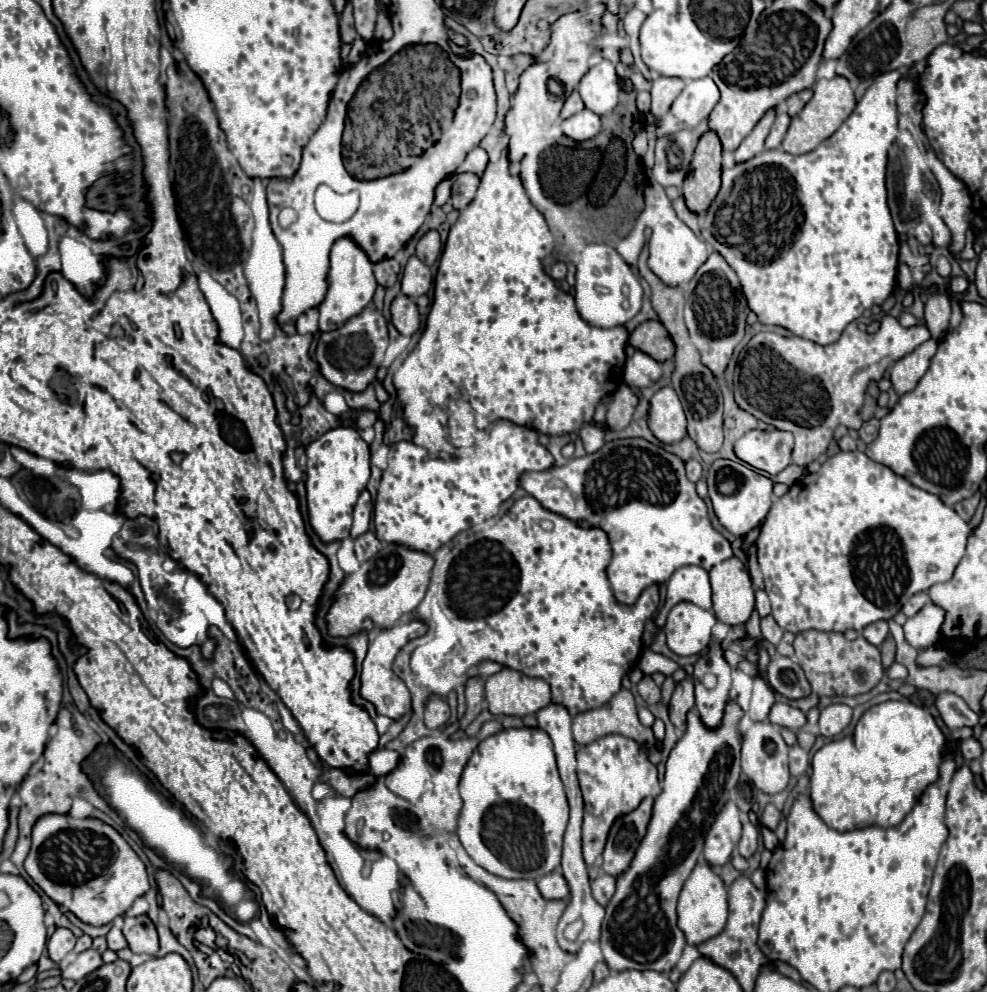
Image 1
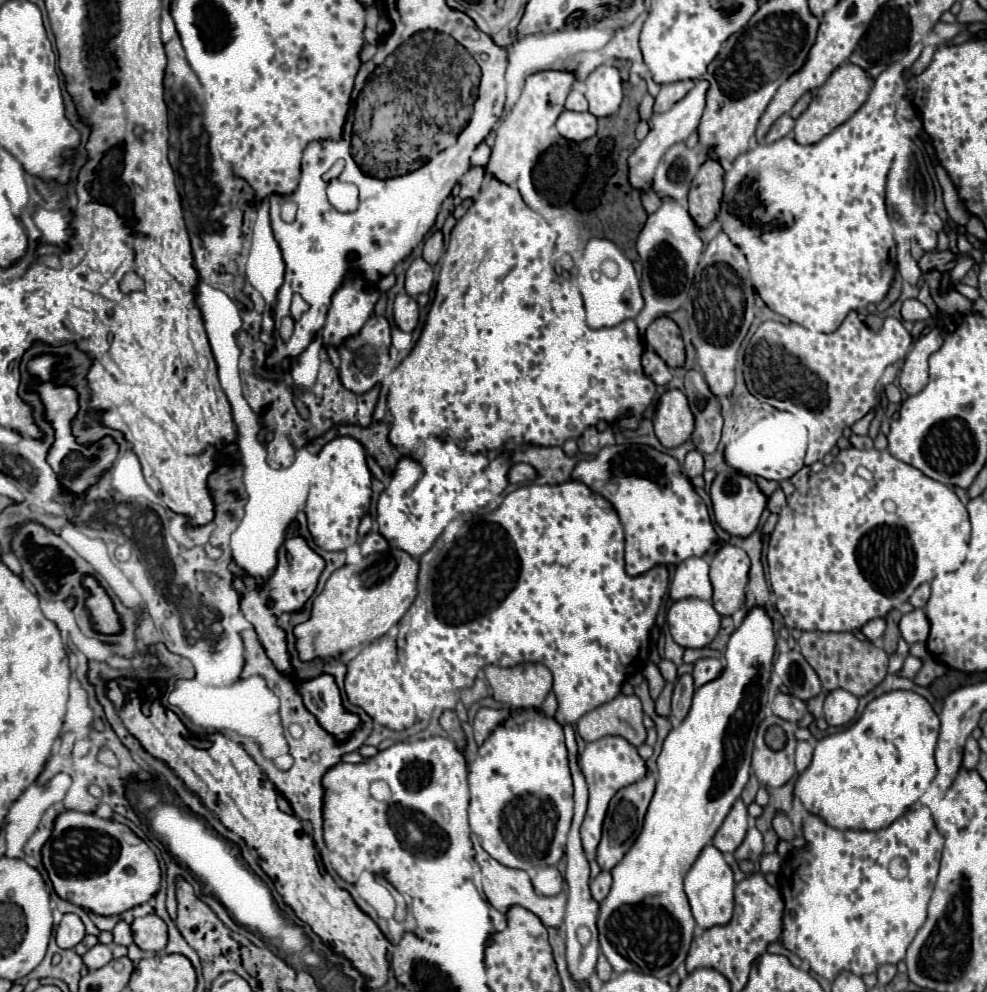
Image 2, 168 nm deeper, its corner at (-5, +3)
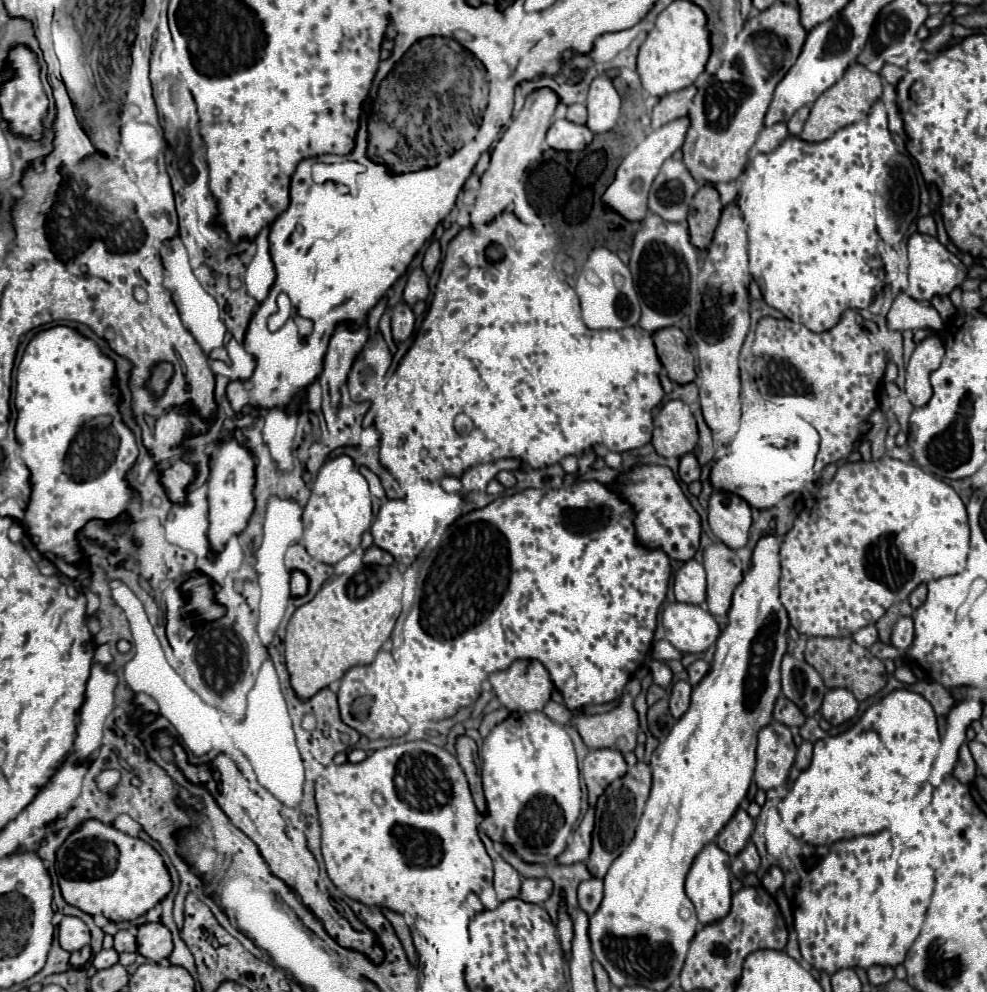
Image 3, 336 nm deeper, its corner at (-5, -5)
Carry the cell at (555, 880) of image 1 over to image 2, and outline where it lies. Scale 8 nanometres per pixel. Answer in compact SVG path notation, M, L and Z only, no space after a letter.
M545 867L535 875L533 887L541 895L559 895L563 889L563 877L557 867Z

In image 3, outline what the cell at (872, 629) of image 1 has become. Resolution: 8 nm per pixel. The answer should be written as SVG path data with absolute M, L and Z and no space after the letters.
M867 625L867 627L859 629L859 631L855 631L853 633L853 641L857 641L863 647L871 647L877 641L877 629L875 629L875 625Z

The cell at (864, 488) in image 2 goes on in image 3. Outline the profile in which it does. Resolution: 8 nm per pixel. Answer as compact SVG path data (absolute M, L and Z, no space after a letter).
M883 457L879 461L867 461L867 463L865 461L845 463L845 465L841 465L837 469L837 473L831 479L831 483L821 487L821 491L815 497L813 509L809 505L803 511L797 513L793 529L781 541L781 581L779 581L779 585L781 585L781 603L785 605L785 609L789 613L791 627L795 627L799 633L809 635L809 637L847 637L847 635L853 635L857 629L861 629L865 625L877 623L877 619L893 603L899 603L903 599L907 599L907 595L917 585L929 583L931 579L939 579L939 577L961 573L965 569L967 553L969 553L967 509L965 509L965 503L961 501L961 497L955 493L955 489L951 485L947 485L945 481L925 473L915 463L905 463L905 461L891 459L891 457Z

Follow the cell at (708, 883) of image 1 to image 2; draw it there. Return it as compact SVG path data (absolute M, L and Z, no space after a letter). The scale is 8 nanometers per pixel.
M707 845L689 873L685 875L685 895L691 905L691 913L695 917L695 923L701 929L711 929L719 925L727 925L733 915L733 873L731 867L725 863L721 851L717 851L713 845Z

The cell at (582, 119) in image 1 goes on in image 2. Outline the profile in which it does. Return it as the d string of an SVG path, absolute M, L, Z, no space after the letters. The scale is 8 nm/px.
M563 111L561 117L557 119L557 129L565 139L583 141L597 133L597 117L591 115L589 111L585 113Z

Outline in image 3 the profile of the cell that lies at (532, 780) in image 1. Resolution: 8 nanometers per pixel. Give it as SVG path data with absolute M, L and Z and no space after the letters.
M543 711L531 713L511 713L505 721L493 727L493 731L483 741L481 749L481 775L485 799L489 813L485 813L483 829L493 841L509 843L517 855L527 863L549 863L565 849L573 825L581 811L581 785L579 785L579 765L573 749L573 741L565 727L553 723Z

